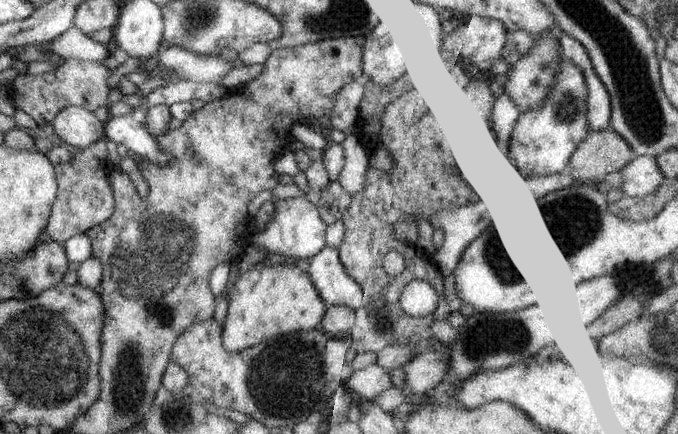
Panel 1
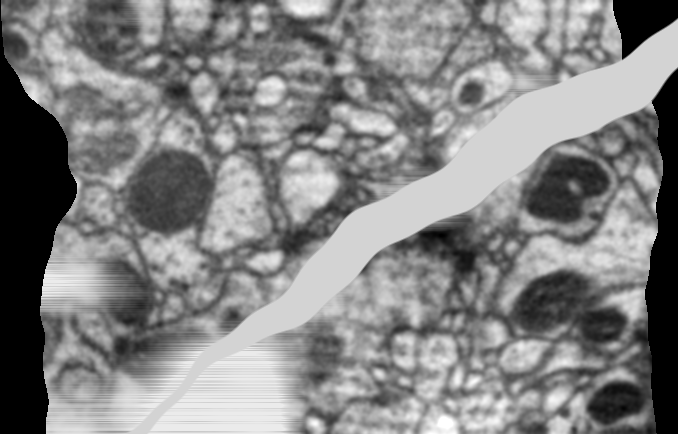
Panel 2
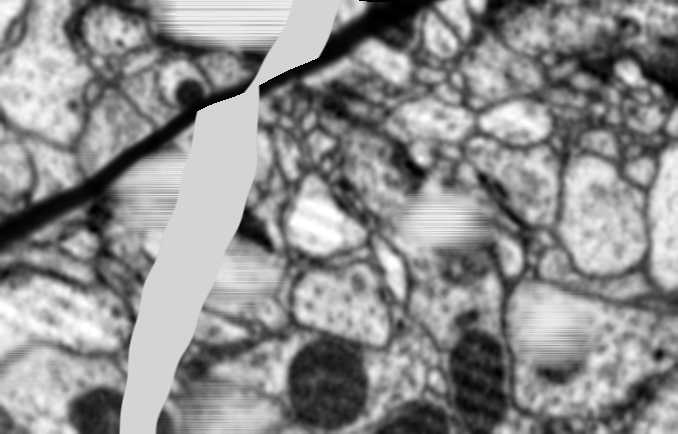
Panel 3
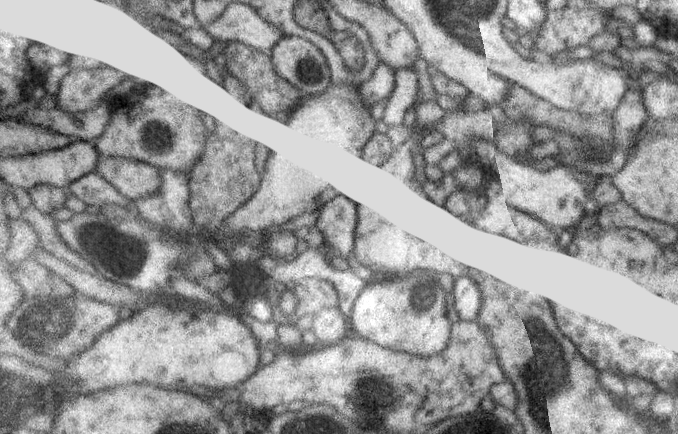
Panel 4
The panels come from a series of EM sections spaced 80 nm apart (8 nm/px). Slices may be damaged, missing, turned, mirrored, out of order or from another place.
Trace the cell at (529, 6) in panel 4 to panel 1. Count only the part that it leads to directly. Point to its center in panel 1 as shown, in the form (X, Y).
(138, 26)

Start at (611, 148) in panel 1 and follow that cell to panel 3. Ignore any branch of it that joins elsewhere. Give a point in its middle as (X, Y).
(10, 170)

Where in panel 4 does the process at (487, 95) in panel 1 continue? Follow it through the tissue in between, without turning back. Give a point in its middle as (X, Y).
(228, 176)

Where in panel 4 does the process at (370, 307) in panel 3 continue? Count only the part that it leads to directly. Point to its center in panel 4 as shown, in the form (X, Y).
(407, 312)

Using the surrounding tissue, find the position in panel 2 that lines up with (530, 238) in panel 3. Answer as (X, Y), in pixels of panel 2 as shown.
(322, 424)

